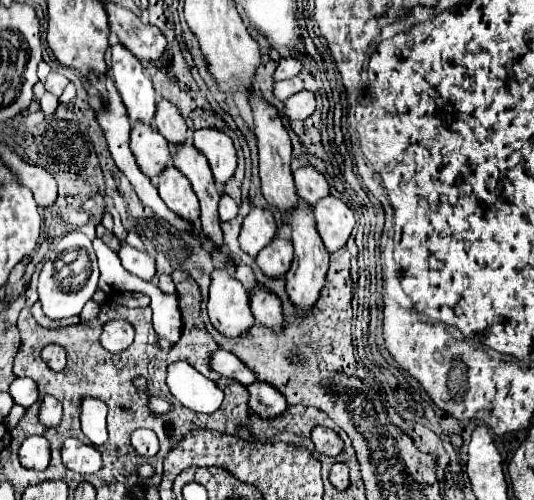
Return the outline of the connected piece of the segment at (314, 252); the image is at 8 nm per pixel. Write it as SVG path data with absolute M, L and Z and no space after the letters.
M299 201L297 209L291 213L289 217L291 229L293 229L293 245L295 245L295 261L289 269L289 273L285 275L287 279L287 295L289 301L293 303L293 307L297 309L297 313L301 317L307 317L315 305L317 299L321 295L321 289L325 285L325 275L327 275L327 267L329 267L329 253L323 247L323 241L313 225L313 215L311 215L311 207L305 205L305 201Z

